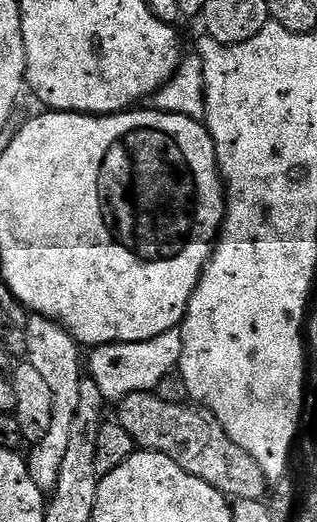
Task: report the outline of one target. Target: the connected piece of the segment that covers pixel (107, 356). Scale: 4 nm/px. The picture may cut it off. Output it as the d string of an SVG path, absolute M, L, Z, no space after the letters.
M180 329L168 330L142 342L116 342L94 346L87 354L87 374L95 380L95 384L99 384L99 392L103 397L116 404L135 392L156 391L159 380L178 369L182 352Z

